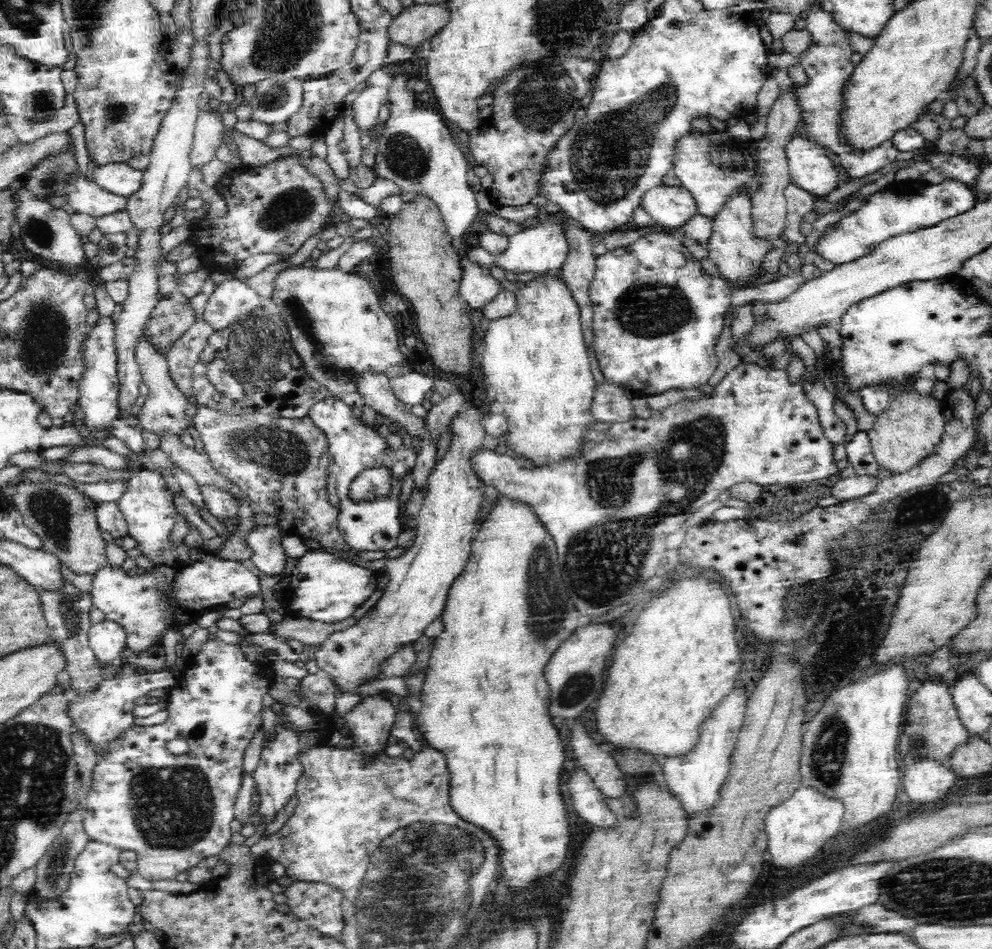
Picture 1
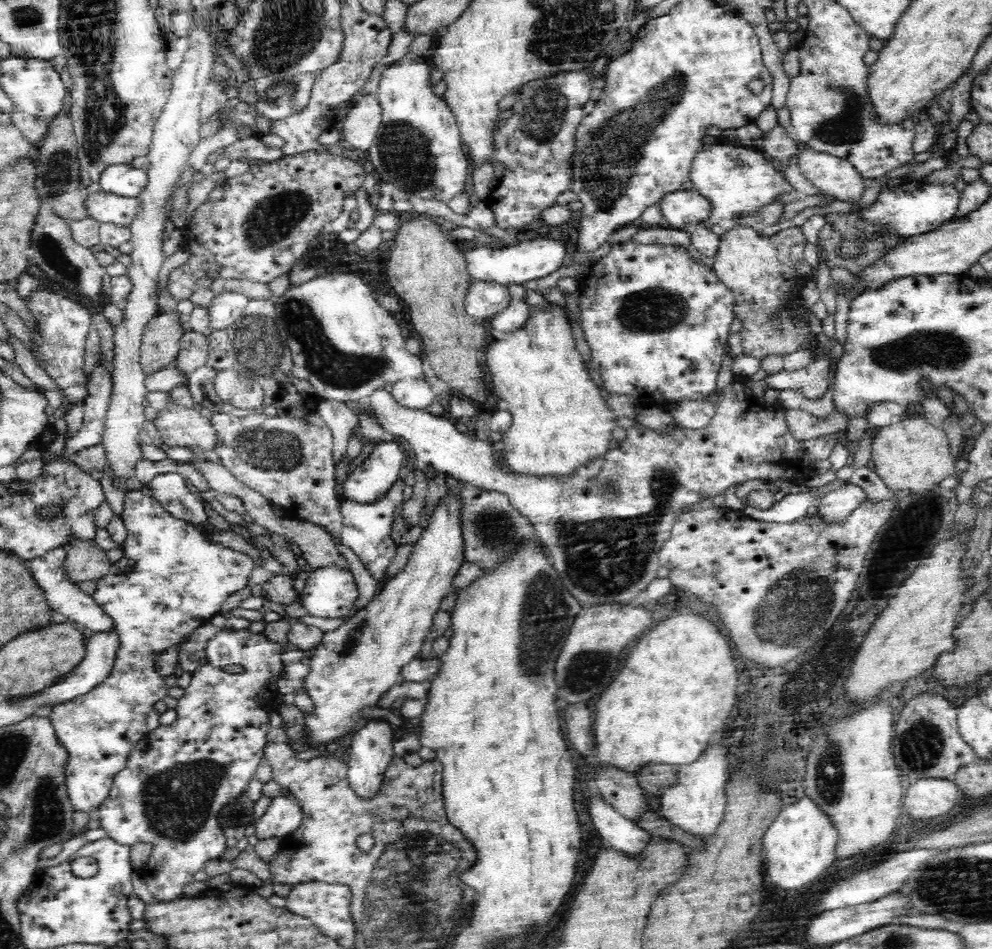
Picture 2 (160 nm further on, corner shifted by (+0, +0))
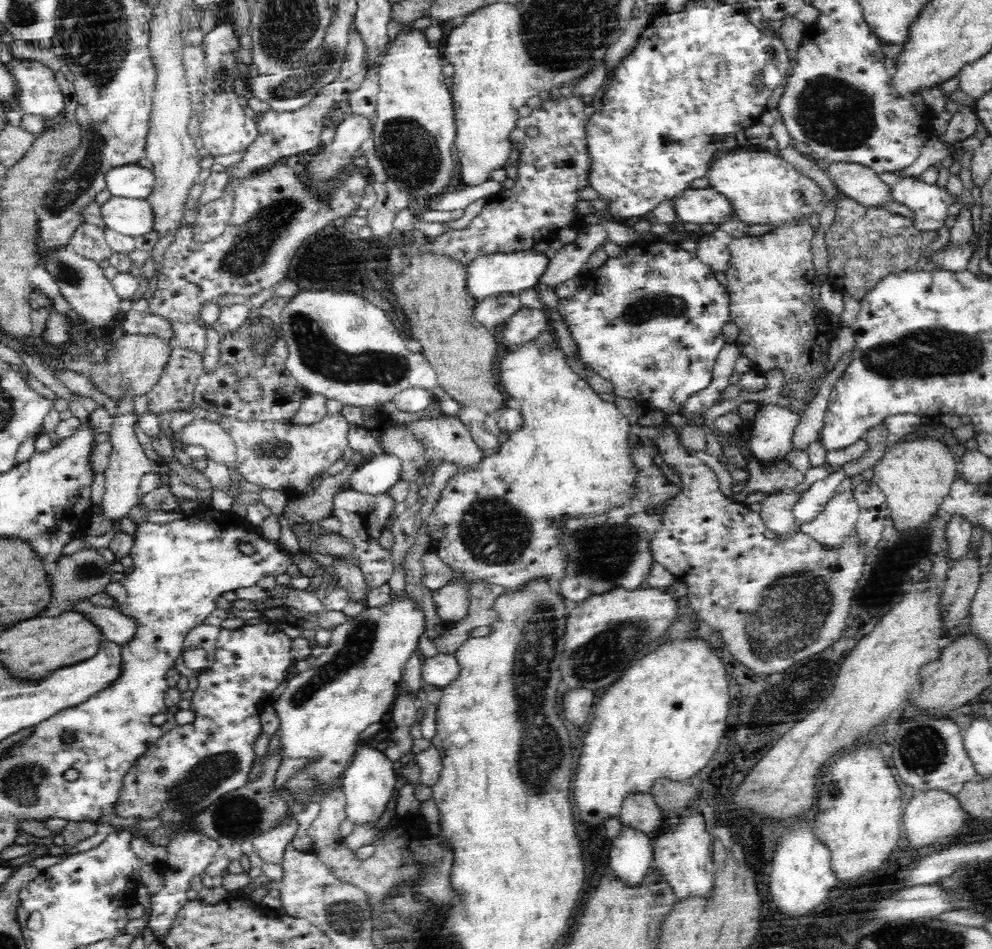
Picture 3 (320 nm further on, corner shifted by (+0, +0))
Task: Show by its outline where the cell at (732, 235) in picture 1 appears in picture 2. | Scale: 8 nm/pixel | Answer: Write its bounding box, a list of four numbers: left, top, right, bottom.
[713,225,811,360]

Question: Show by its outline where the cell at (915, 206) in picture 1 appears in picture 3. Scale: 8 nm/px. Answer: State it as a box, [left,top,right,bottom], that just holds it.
[879,172,959,232]

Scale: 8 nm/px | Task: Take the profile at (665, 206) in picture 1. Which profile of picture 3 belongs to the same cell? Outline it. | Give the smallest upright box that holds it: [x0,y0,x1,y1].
[674,188,732,224]

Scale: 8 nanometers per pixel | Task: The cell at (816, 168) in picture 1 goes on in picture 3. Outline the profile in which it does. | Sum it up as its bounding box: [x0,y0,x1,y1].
[824,162,895,209]

